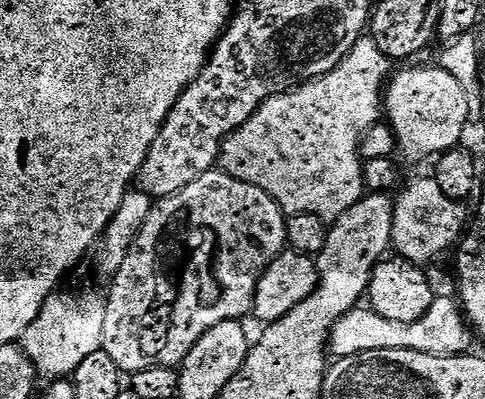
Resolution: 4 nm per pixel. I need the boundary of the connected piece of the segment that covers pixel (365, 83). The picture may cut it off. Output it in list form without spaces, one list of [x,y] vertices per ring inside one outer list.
[[[372,38],[358,40],[352,52],[330,73],[311,83],[302,83],[284,95],[267,99],[252,114],[250,121],[246,121],[246,125],[224,140],[219,166],[225,175],[232,175],[235,179],[262,189],[284,210],[285,216],[316,215],[325,221],[339,219],[342,213],[365,198],[365,164],[360,154],[361,140],[372,126],[381,122],[382,96],[392,67],[393,60],[388,59],[382,49],[378,49]]]

